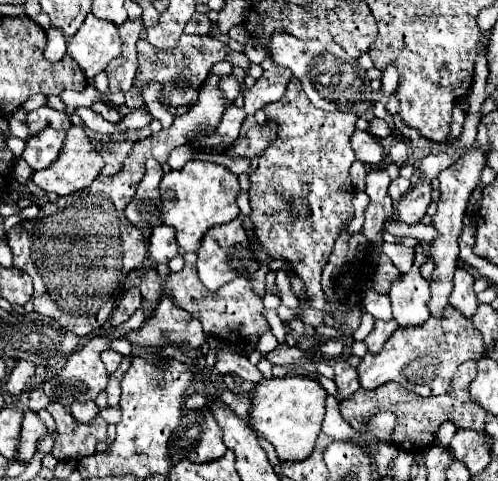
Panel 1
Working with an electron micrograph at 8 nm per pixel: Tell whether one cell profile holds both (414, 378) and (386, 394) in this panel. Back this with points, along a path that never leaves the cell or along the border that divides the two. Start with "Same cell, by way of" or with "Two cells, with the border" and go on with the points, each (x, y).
Two cells, with the border (361, 388), (366, 389), (366, 391), (372, 391), (390, 381), (394, 381), (422, 397), (433, 397), (448, 392), (454, 373)

